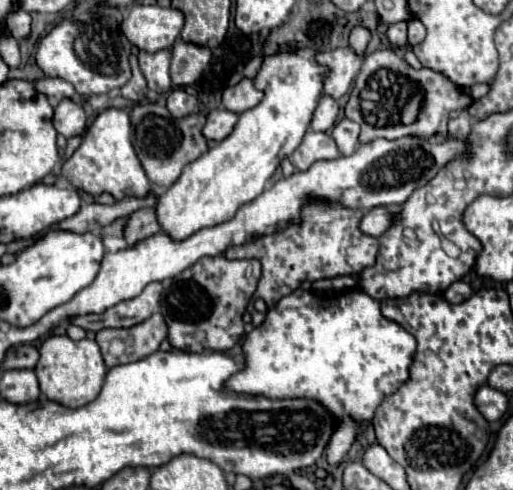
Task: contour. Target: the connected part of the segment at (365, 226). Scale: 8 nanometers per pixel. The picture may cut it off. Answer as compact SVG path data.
M373 208L371 212L367 212L361 218L359 228L367 236L381 236L391 224L391 216L393 216L393 212L387 208Z

